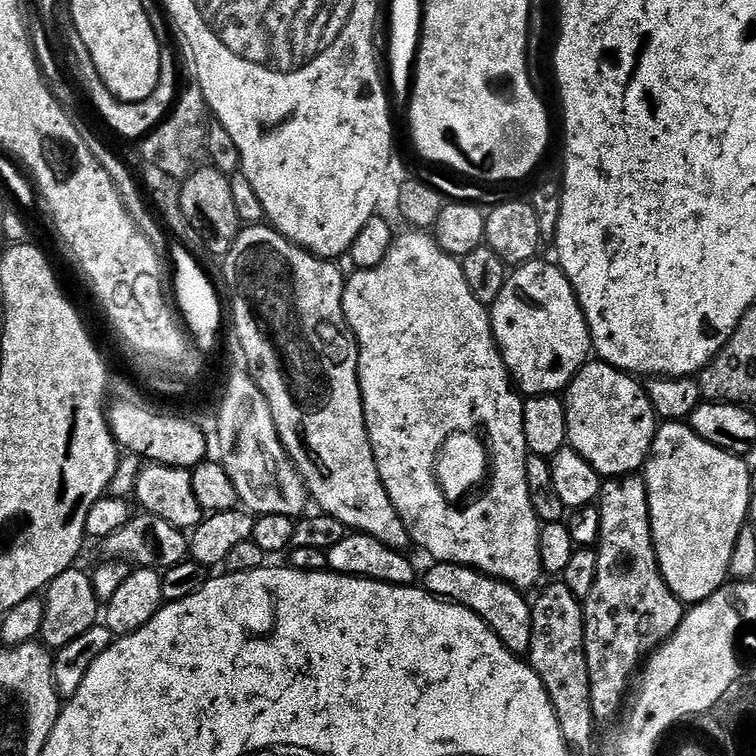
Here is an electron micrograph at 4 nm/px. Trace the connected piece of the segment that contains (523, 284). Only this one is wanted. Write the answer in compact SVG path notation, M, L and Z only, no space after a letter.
M537 258L513 272L490 304L492 332L508 375L525 397L563 393L593 351L582 306L559 263Z

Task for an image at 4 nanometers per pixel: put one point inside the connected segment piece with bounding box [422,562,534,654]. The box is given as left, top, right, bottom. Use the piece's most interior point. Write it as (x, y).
(508, 613)

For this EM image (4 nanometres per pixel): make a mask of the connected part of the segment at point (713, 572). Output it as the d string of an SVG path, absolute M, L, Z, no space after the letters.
M664 422L657 427L656 437L652 443L652 455L648 457L646 465L646 479L648 482L648 505L652 518L652 537L656 543L656 557L660 563L660 572L664 581L670 586L670 590L685 605L701 604L706 598L710 598L719 588L724 587L730 576L730 560L734 554L734 546L740 537L740 531L749 523L748 511L752 508L752 472L748 469L749 461L743 456L737 456L734 452L728 452L724 448L714 446L706 442L698 433L684 422Z

